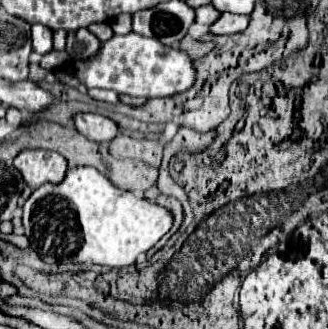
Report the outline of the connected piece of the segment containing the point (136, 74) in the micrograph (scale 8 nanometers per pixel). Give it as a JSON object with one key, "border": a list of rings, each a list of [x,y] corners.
{"border":[[[115,34],[109,42],[101,44],[101,50],[89,62],[71,62],[71,72],[85,82],[87,88],[107,88],[117,94],[157,98],[157,96],[173,96],[191,88],[195,80],[193,62],[185,52],[177,48],[163,46],[155,38],[145,38],[141,34]]]}

